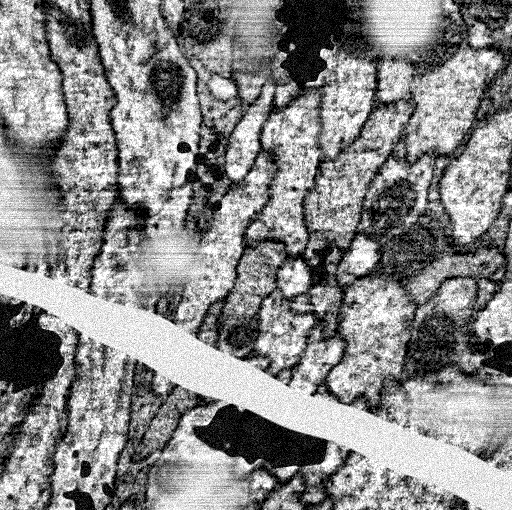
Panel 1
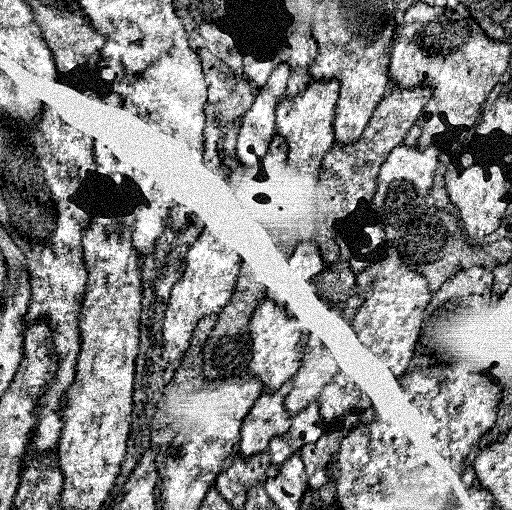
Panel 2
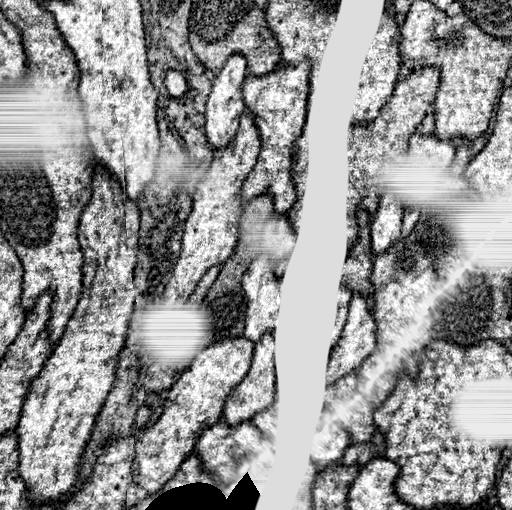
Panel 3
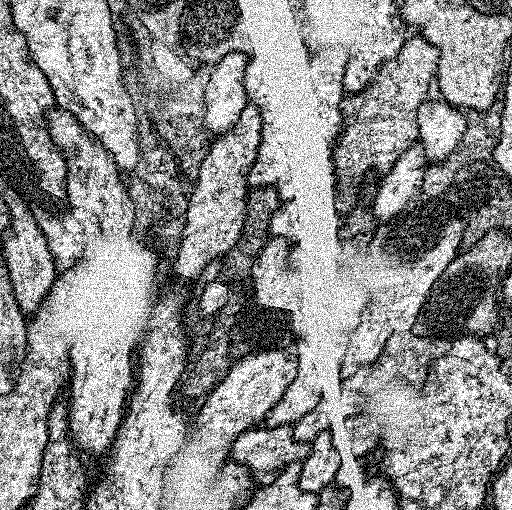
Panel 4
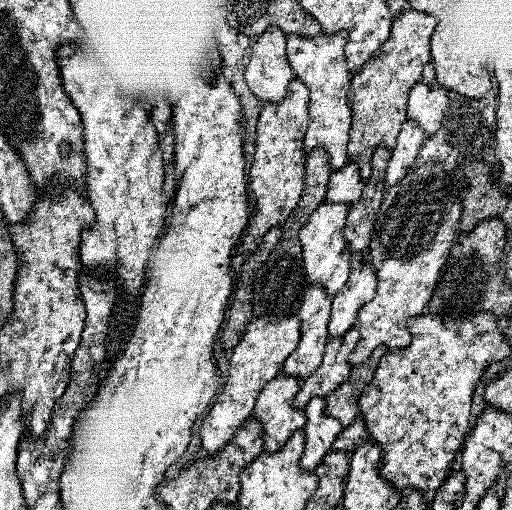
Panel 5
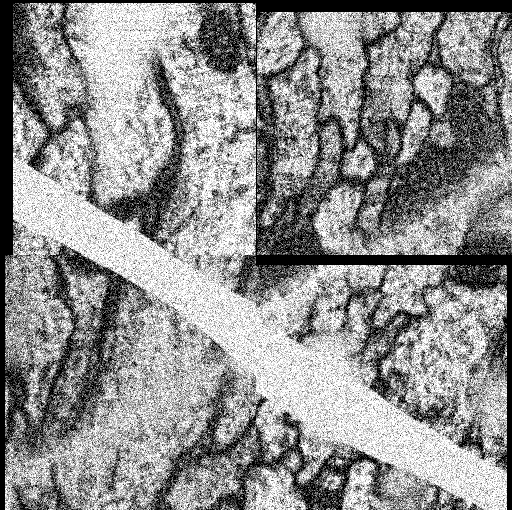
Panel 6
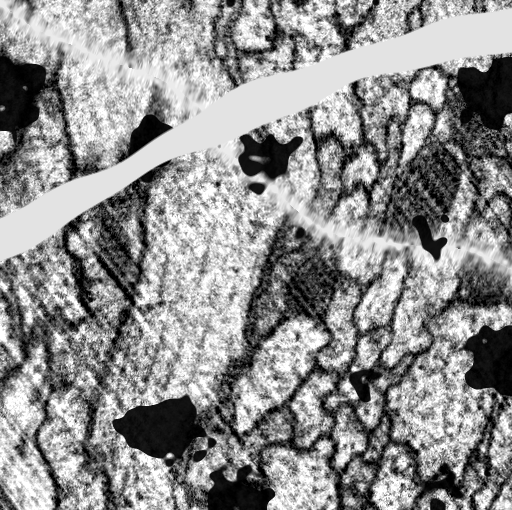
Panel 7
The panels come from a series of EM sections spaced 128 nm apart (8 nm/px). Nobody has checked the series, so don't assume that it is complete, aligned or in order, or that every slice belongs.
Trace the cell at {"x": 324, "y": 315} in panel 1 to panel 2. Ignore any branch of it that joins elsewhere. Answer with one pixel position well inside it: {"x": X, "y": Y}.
{"x": 338, "y": 283}

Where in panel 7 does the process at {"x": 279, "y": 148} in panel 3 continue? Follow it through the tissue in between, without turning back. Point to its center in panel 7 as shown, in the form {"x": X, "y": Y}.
{"x": 321, "y": 44}

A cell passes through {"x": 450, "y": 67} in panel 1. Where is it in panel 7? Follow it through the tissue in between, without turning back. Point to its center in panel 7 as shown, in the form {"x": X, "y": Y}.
{"x": 448, "y": 9}

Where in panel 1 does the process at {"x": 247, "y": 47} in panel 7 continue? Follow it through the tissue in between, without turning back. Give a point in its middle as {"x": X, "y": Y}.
{"x": 241, "y": 153}

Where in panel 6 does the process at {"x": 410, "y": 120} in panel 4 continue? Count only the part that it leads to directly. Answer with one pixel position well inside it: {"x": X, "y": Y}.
{"x": 390, "y": 86}

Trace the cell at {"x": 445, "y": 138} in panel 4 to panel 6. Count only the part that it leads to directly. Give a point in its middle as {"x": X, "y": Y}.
{"x": 432, "y": 85}

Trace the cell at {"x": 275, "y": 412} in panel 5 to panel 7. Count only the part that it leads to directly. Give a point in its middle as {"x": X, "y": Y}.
{"x": 313, "y": 423}

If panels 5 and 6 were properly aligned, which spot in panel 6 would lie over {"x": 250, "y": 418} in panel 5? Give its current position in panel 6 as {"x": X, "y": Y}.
{"x": 250, "y": 434}

